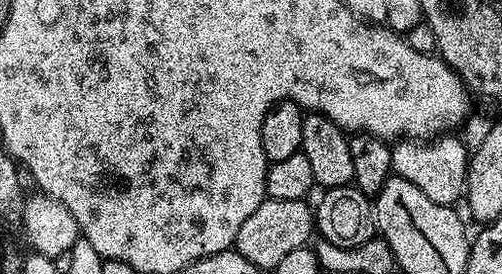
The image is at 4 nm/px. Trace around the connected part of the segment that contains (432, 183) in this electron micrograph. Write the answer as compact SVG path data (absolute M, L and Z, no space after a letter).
M455 133L441 134L431 140L400 140L392 146L392 172L395 177L402 180L410 180L414 188L419 188L434 204L455 207L456 201L463 199L468 185L468 160L469 147L464 147L464 142Z

